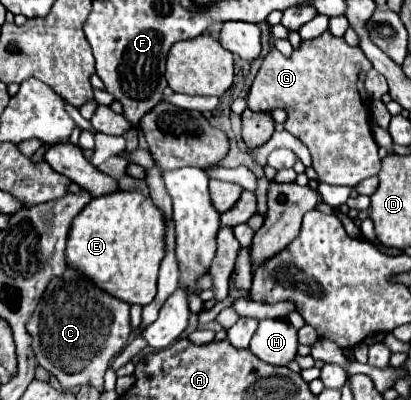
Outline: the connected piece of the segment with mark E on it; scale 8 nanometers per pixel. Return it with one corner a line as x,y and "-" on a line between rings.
115,191
113,195
93,197
83,207
83,211
73,219
67,235
65,259
69,267
79,271
83,277
87,277
91,283
95,283
101,291
109,293
111,297
117,297
131,305
133,303
147,305
153,301
157,293
157,271
165,255
163,235
165,235
163,215
157,211
151,199
143,197
139,191

